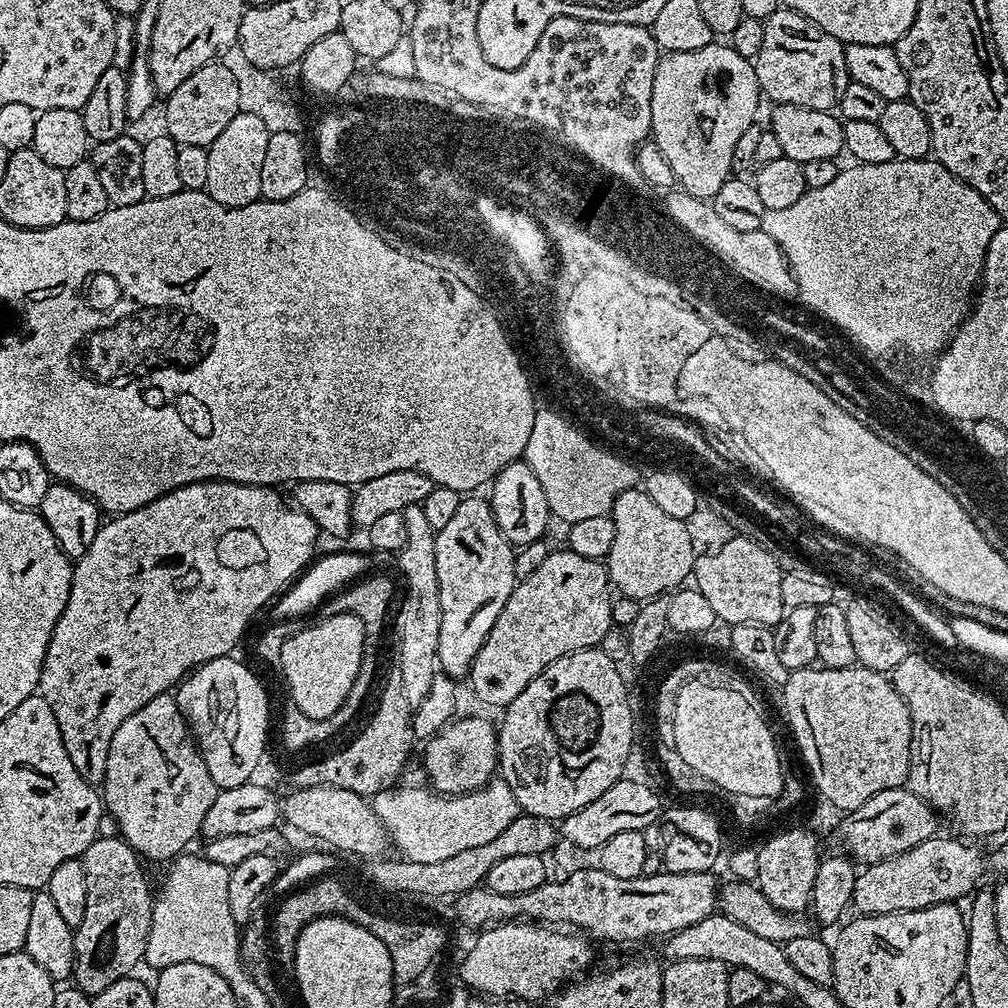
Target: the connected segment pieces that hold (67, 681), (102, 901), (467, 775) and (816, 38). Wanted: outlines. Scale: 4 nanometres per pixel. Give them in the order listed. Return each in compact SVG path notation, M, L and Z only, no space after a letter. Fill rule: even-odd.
M203 480L202 482L194 482L187 484L181 488L170 490L166 494L162 494L162 498L154 498L154 502L150 502L146 506L142 506L133 512L121 512L113 515L111 518L105 519L101 523L98 534L94 534L94 542L90 542L90 550L86 550L86 554L82 554L80 560L75 561L72 569L72 585L70 586L70 598L66 602L66 610L62 610L62 618L58 618L58 622L54 626L54 634L50 634L50 642L46 650L46 658L42 666L42 674L40 675L40 686L38 694L46 702L50 702L50 710L54 710L54 718L58 718L58 730L62 730L62 742L66 746L66 754L70 754L70 762L74 762L74 766L79 772L86 777L95 777L94 774L103 773L106 766L106 758L110 754L110 742L114 738L114 734L118 730L118 726L122 726L122 722L126 722L126 718L130 718L130 714L134 714L138 710L142 710L142 706L146 706L146 702L150 702L156 696L163 696L169 690L175 689L195 669L197 666L217 660L220 656L227 656L233 651L232 647L239 642L244 636L244 631L248 628L248 623L256 616L259 608L267 609L291 585L292 581L312 563L316 552L316 536L318 537L318 529L314 518L310 514L306 514L298 507L293 506L287 499L284 500L279 496L277 489L272 486L262 484L235 484L229 480Z
M119 835L97 836L84 851L82 863L86 870L86 918L82 926L74 930L74 984L86 995L93 997L106 990L106 986L133 975L137 971L136 967L141 967L148 935L152 929L154 892L148 889L148 880L144 877L145 865L141 857Z
M480 716L452 720L441 732L427 741L426 748L428 753L424 756L424 768L428 771L427 783L443 795L461 796L473 792L484 787L497 775L500 759L498 728L495 723L491 724Z
M783 6L774 10L774 14L770 14L770 18L764 21L762 50L758 50L754 61L761 93L767 99L769 96L773 105L789 104L802 106L806 110L832 112L837 107L842 90L846 90L846 86L850 83L846 70L844 45L841 40L834 38L834 34L826 34L822 26L810 22L810 18Z

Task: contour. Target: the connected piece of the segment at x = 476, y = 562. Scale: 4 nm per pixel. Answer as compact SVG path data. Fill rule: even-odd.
M480 494L461 499L451 522L436 534L434 555L438 562L438 594L442 598L442 630L438 630L439 671L453 678L467 677L478 650L486 642L498 614L517 586L516 552L502 534L494 510Z

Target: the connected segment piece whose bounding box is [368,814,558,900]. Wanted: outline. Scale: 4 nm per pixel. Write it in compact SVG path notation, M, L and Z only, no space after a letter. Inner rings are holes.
M521 814L498 834L486 846L474 846L470 850L462 850L454 854L454 858L444 858L442 862L414 862L403 858L388 860L376 858L371 861L368 876L384 892L405 892L408 896L429 896L432 900L440 900L443 896L455 898L471 888L479 888L490 874L490 866L494 862L502 862L502 858L511 858L514 854L530 854L531 856L549 855L548 851L558 844L558 828L555 823L541 816Z

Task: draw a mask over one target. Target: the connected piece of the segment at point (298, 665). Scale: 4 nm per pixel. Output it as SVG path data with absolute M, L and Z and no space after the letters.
M352 612L325 615L324 620L312 624L309 628L296 630L282 647L280 664L284 668L284 680L288 683L290 700L303 714L314 719L328 719L351 694L354 682L358 678L358 670L362 666L364 645L366 643L365 627L361 617Z

